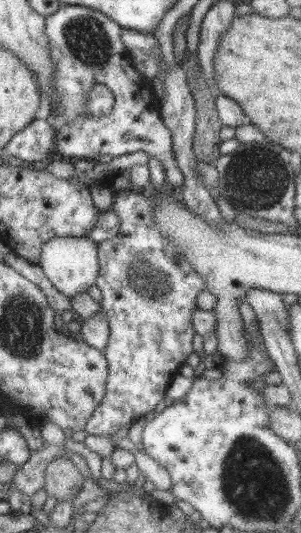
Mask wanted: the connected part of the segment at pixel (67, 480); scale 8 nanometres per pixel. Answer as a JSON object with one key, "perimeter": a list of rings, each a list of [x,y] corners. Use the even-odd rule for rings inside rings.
{"perimeter":[[[66,458],[50,461],[43,472],[41,487],[46,490],[47,496],[53,496],[57,501],[73,499],[82,489],[83,476]]]}

